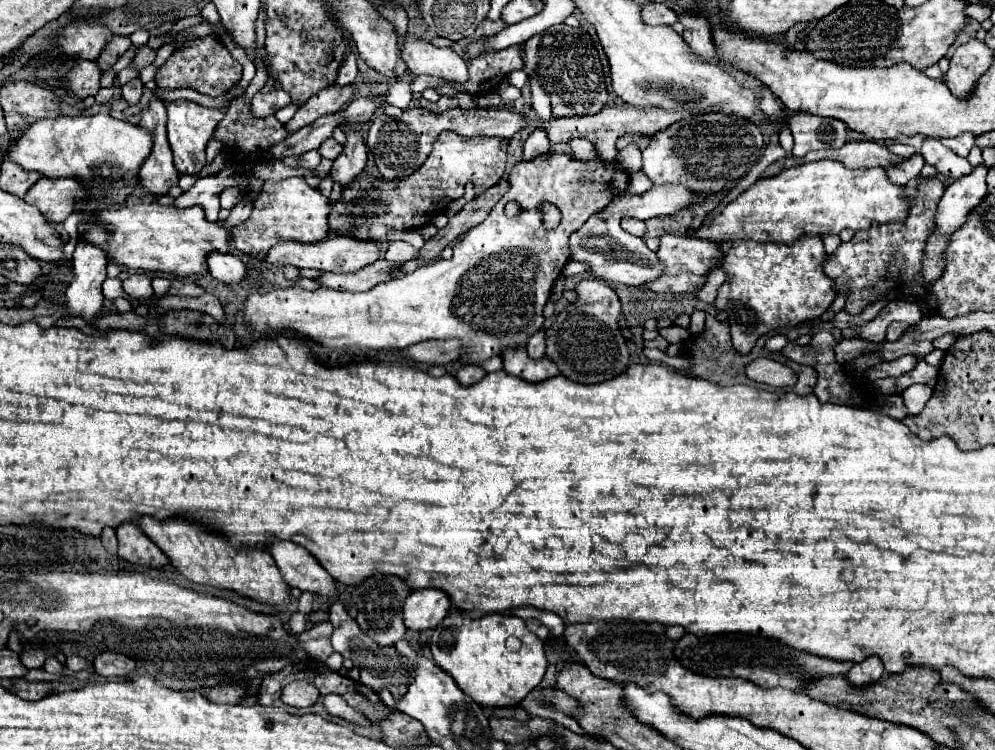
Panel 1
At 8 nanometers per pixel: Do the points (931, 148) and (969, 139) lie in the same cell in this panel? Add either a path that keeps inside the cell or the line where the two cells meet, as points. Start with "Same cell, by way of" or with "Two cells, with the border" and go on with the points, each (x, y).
Two cells, with the border (940, 139), (940, 142), (942, 142), (944, 146), (947, 146), (950, 150), (953, 150), (956, 154), (959, 154), (961, 157), (966, 157)

